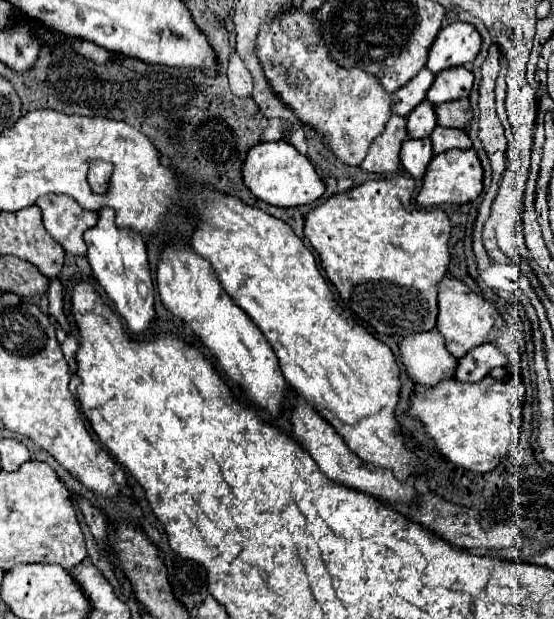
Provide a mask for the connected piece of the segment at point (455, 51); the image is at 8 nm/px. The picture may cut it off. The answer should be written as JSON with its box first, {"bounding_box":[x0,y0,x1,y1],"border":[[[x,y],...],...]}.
{"bounding_box":[427,22,481,74],"border":[[[453,22],[437,34],[437,40],[429,52],[427,68],[437,74],[445,68],[467,66],[481,50],[481,36],[473,24]]]}

